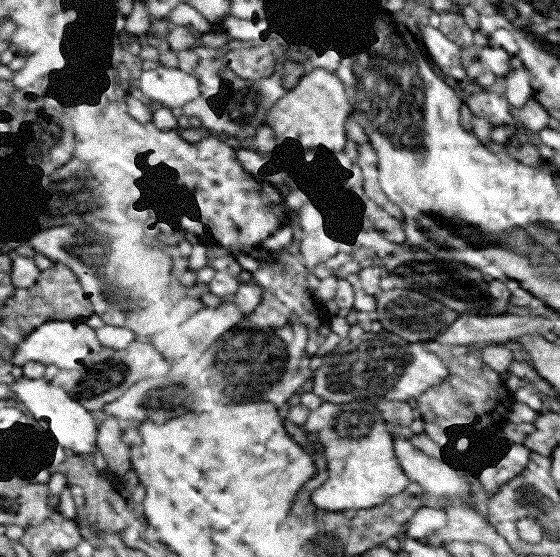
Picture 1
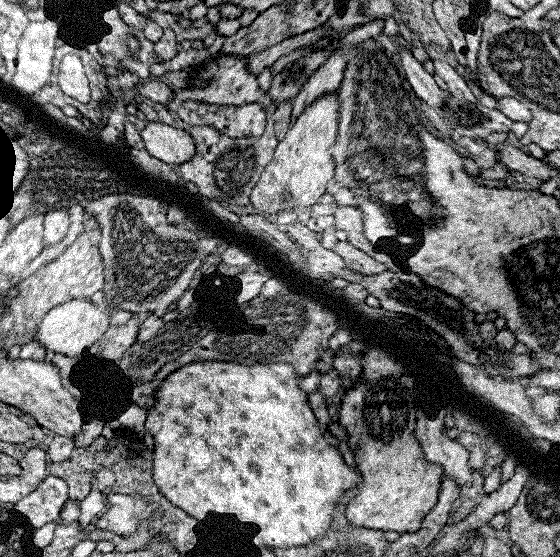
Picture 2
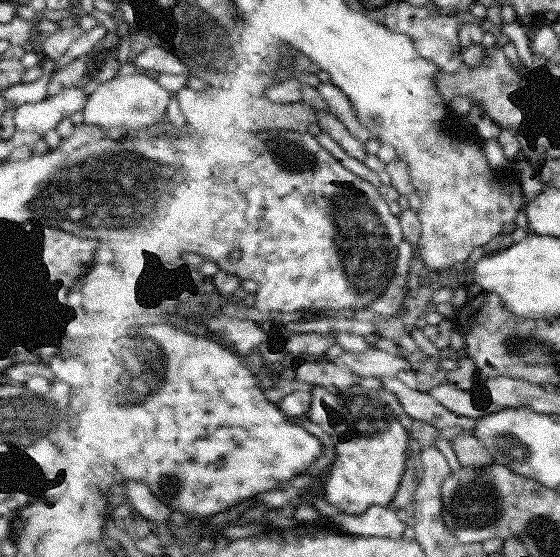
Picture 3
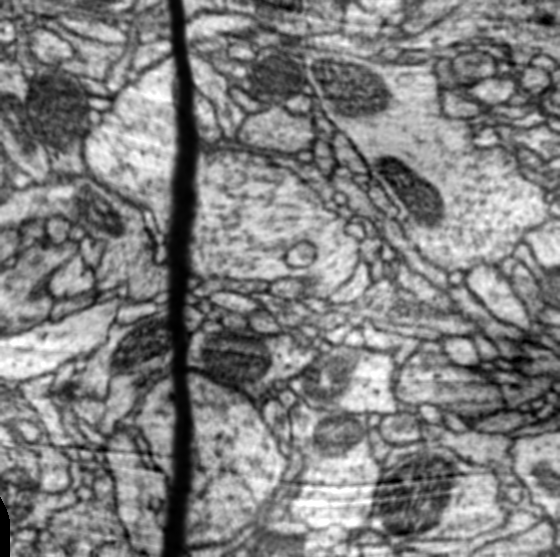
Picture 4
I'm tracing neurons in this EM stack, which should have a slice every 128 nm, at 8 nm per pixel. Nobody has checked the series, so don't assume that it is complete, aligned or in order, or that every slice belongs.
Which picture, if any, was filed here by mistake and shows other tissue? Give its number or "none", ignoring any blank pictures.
none

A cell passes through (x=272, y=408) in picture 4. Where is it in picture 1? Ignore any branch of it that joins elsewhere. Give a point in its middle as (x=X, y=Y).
(x=299, y=415)

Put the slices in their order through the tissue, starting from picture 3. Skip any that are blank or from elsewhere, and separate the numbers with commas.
3, 4, 1, 2

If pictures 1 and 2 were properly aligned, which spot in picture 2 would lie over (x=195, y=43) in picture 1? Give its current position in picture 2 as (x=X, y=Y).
(x=183, y=97)

